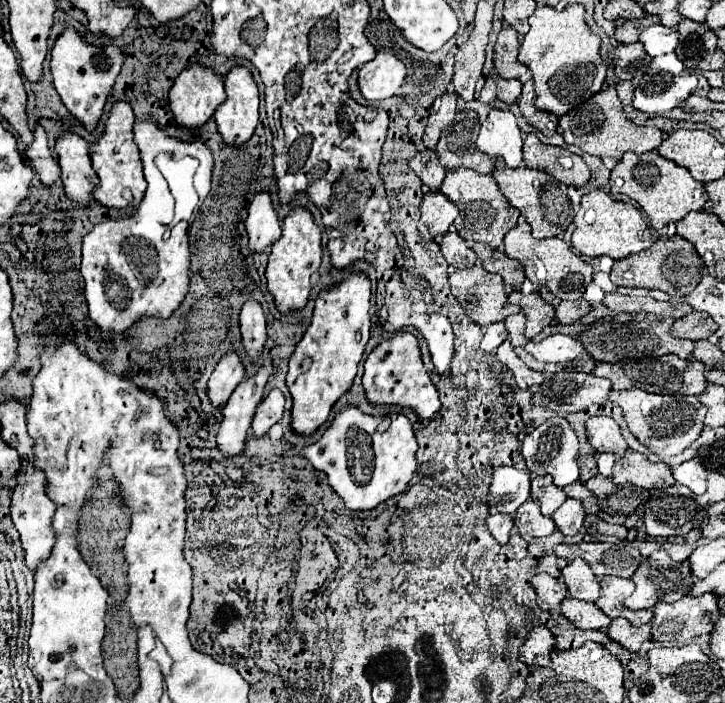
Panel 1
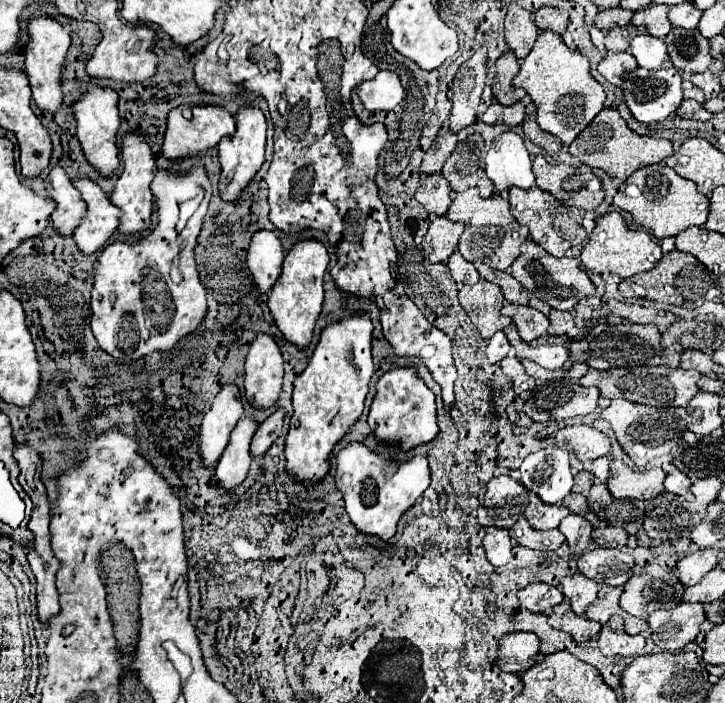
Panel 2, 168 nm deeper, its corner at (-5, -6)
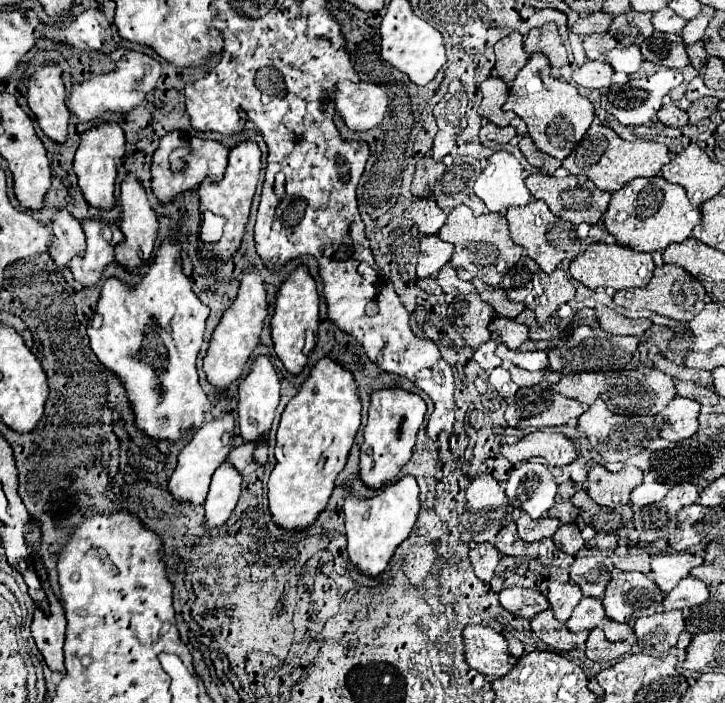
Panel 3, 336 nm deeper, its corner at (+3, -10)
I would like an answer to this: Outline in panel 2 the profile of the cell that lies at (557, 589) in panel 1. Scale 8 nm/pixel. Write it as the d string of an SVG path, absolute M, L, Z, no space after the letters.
M532 583L524 589L520 589L518 593L518 601L522 603L522 607L526 607L528 611L534 613L546 613L548 609L552 609L554 605L564 601L564 595L558 587L546 585L546 583Z

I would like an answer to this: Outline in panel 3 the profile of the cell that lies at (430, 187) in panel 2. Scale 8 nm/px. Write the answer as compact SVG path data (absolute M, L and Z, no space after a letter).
M416 199L408 209L406 217L416 223L422 235L434 235L446 223L446 211L436 205L434 199Z

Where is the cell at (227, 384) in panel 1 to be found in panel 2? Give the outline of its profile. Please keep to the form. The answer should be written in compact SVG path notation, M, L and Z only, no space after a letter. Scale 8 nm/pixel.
M224 385L198 431L198 455L204 467L216 465L230 441L230 433L242 415L242 393L236 385Z

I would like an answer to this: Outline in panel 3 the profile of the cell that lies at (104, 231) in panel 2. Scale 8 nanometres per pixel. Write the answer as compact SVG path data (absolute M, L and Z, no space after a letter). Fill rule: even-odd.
M82 219L82 229L86 233L86 251L84 255L76 255L72 263L68 265L74 273L74 279L82 285L94 285L100 279L102 269L114 261L114 247L124 239L122 231L114 221L102 221L102 219ZM108 225L110 239L102 237L102 229Z

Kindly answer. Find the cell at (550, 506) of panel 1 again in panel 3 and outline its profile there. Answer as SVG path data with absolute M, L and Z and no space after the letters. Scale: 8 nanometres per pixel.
M524 511L520 513L518 521L518 535L532 543L532 541L538 541L538 539L544 539L544 537L552 537L556 533L556 529L560 527L560 521L556 517L544 517L544 519L532 519L530 515L524 515Z

